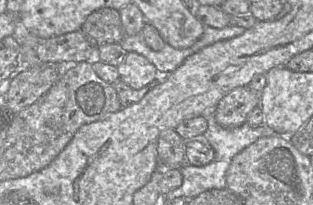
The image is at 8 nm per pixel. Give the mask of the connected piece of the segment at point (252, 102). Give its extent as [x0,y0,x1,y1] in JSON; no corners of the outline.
[215,86,260,128]

